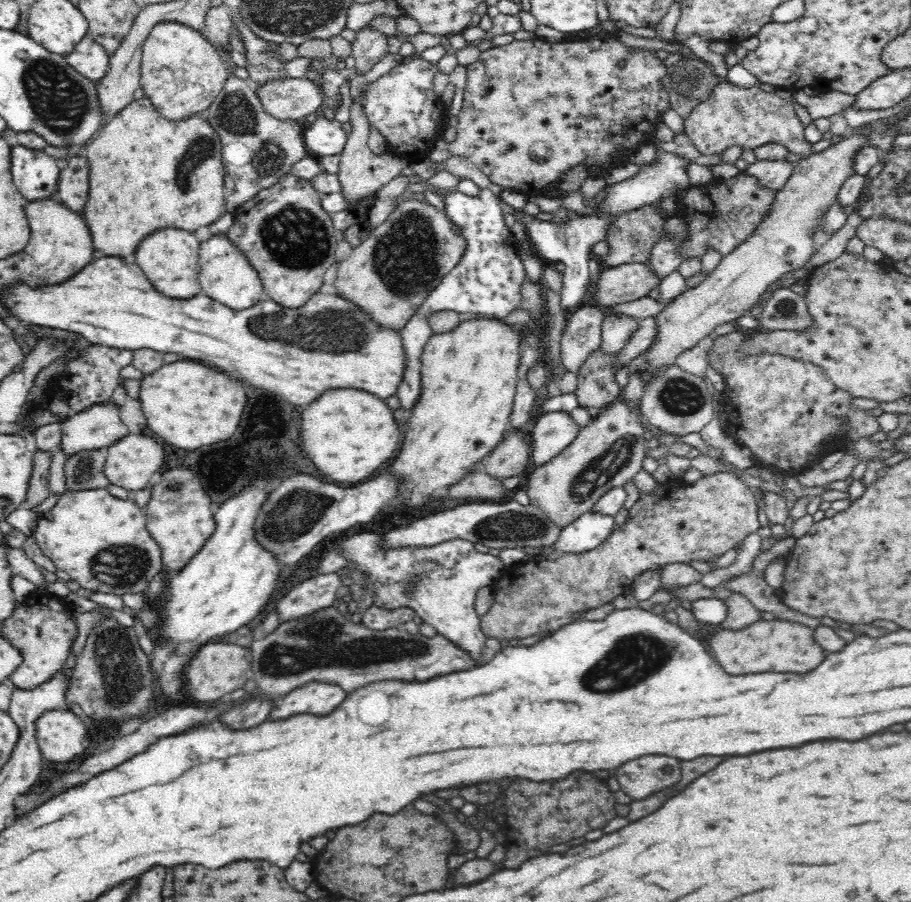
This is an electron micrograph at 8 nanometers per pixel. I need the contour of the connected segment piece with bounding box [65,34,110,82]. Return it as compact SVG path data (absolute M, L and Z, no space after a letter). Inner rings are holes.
M87 34L65 59L82 76L96 82L108 72L109 56L106 49Z

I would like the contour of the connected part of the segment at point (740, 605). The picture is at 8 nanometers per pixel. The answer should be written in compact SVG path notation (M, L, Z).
M732 593L724 602L728 606L728 613L726 620L720 624L722 629L740 631L761 620L761 611L744 594Z

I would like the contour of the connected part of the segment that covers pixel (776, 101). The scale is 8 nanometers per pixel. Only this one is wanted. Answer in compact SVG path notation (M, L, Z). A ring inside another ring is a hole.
M722 80L714 86L708 100L700 102L683 120L685 132L696 149L706 156L723 153L732 146L746 151L776 142L800 159L806 159L815 153L805 138L805 127L794 111L793 101L781 98L775 92L765 92L760 87L742 88Z

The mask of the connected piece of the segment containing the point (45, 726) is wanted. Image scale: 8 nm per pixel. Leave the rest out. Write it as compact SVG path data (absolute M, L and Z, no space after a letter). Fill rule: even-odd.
M69 707L43 712L35 728L39 749L52 762L72 760L85 749L82 738L87 733L86 726Z

